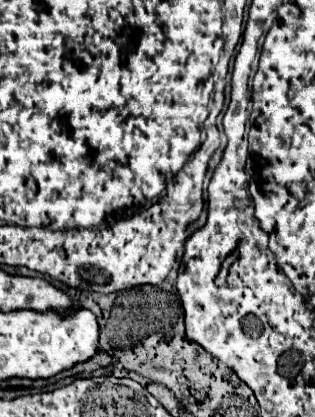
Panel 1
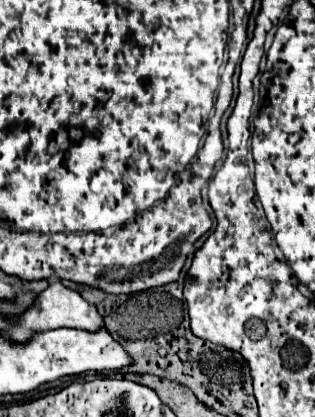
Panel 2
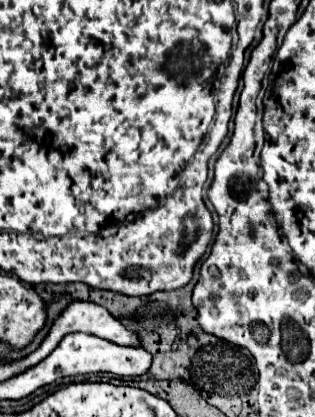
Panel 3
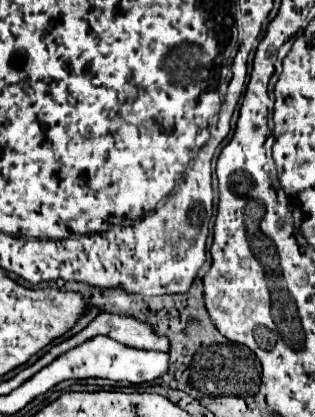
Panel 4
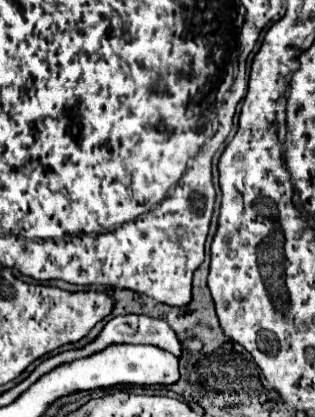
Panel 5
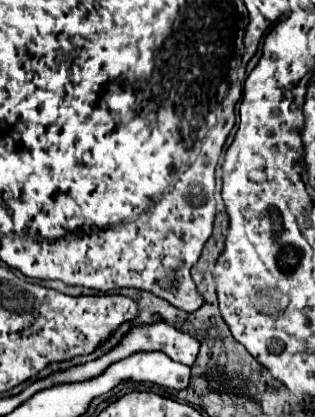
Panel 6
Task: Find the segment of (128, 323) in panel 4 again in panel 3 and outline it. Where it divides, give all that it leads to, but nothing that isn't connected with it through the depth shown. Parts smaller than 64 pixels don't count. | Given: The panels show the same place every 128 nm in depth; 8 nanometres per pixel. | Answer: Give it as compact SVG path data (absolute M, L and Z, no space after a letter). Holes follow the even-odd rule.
M72 300L54 320L38 348L54 348L62 340L62 336L70 332L94 334L98 338L106 338L122 346L140 346L138 336L126 326L122 326L120 320L114 318L106 308L86 300Z

